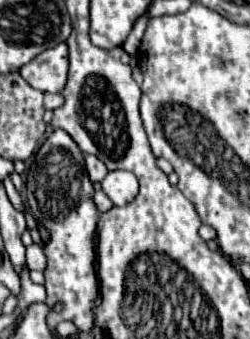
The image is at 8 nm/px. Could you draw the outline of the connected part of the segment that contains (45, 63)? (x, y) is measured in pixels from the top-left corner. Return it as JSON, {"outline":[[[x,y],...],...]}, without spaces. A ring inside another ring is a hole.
{"outline":[[[61,43],[53,49],[43,51],[31,63],[21,67],[23,79],[41,93],[61,93],[67,83],[67,45]]]}

